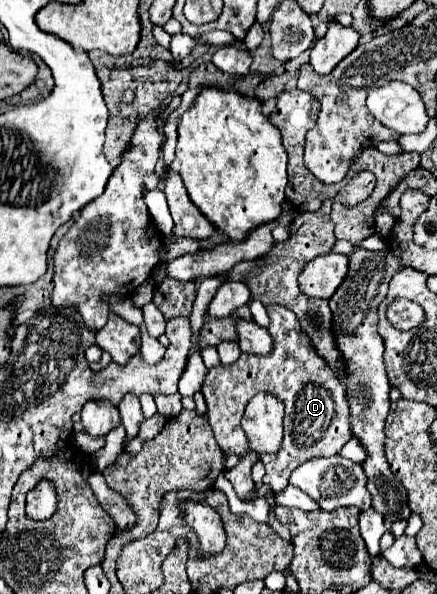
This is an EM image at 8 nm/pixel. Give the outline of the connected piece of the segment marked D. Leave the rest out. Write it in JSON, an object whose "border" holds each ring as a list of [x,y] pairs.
{"border":[[[269,305],[267,307],[267,315],[271,319],[269,323],[269,335],[273,337],[273,351],[269,355],[253,355],[253,353],[241,353],[241,357],[227,365],[227,367],[213,367],[209,369],[203,389],[201,393],[205,395],[205,403],[209,409],[209,425],[213,429],[215,441],[217,445],[223,449],[225,455],[245,455],[249,445],[247,445],[247,437],[245,433],[241,433],[241,415],[245,411],[245,405],[249,403],[249,399],[255,393],[267,391],[277,395],[283,403],[285,403],[285,435],[283,435],[283,445],[279,449],[279,453],[275,455],[261,455],[261,461],[267,469],[263,483],[271,485],[273,491],[281,491],[287,485],[289,475],[305,461],[309,461],[311,457],[331,457],[337,455],[339,449],[351,439],[351,429],[349,429],[349,405],[345,401],[345,389],[337,377],[337,373],[329,367],[329,363],[317,353],[317,349],[313,347],[311,339],[303,333],[299,319],[293,311],[289,311],[287,307],[281,305]]]}

